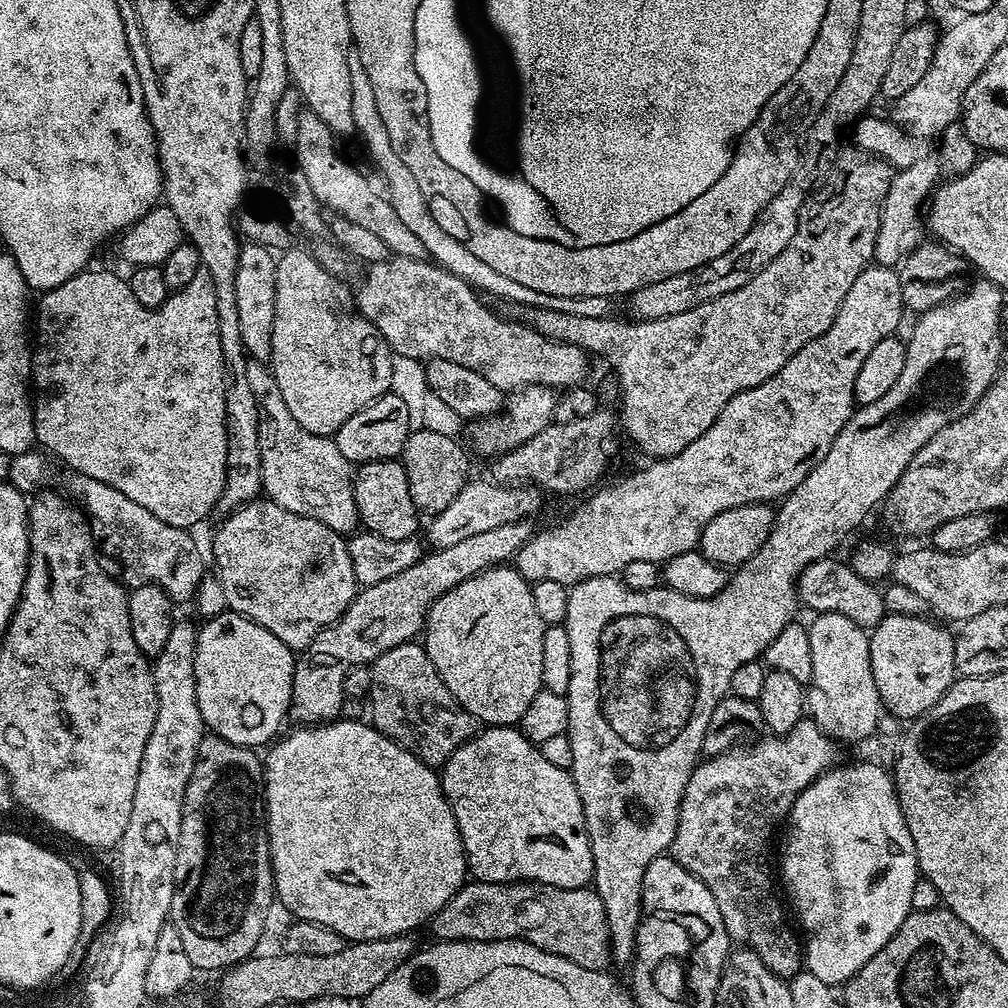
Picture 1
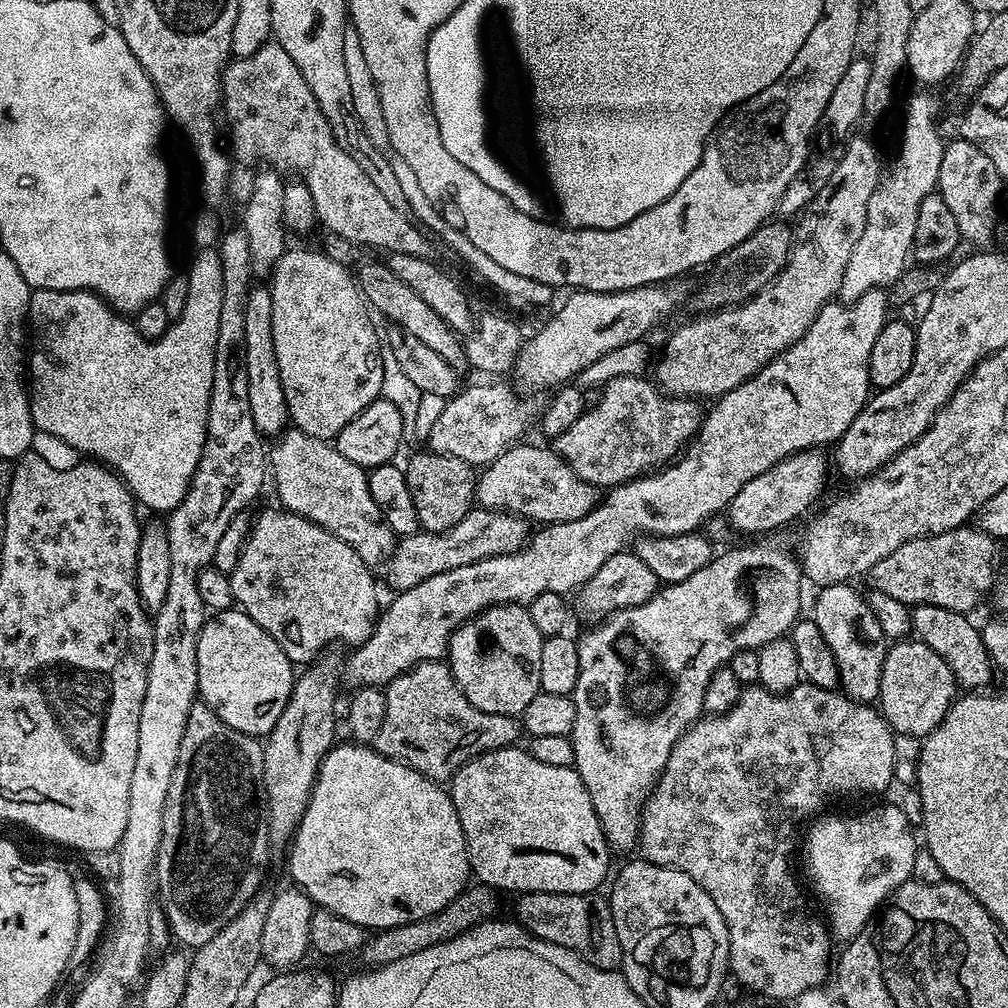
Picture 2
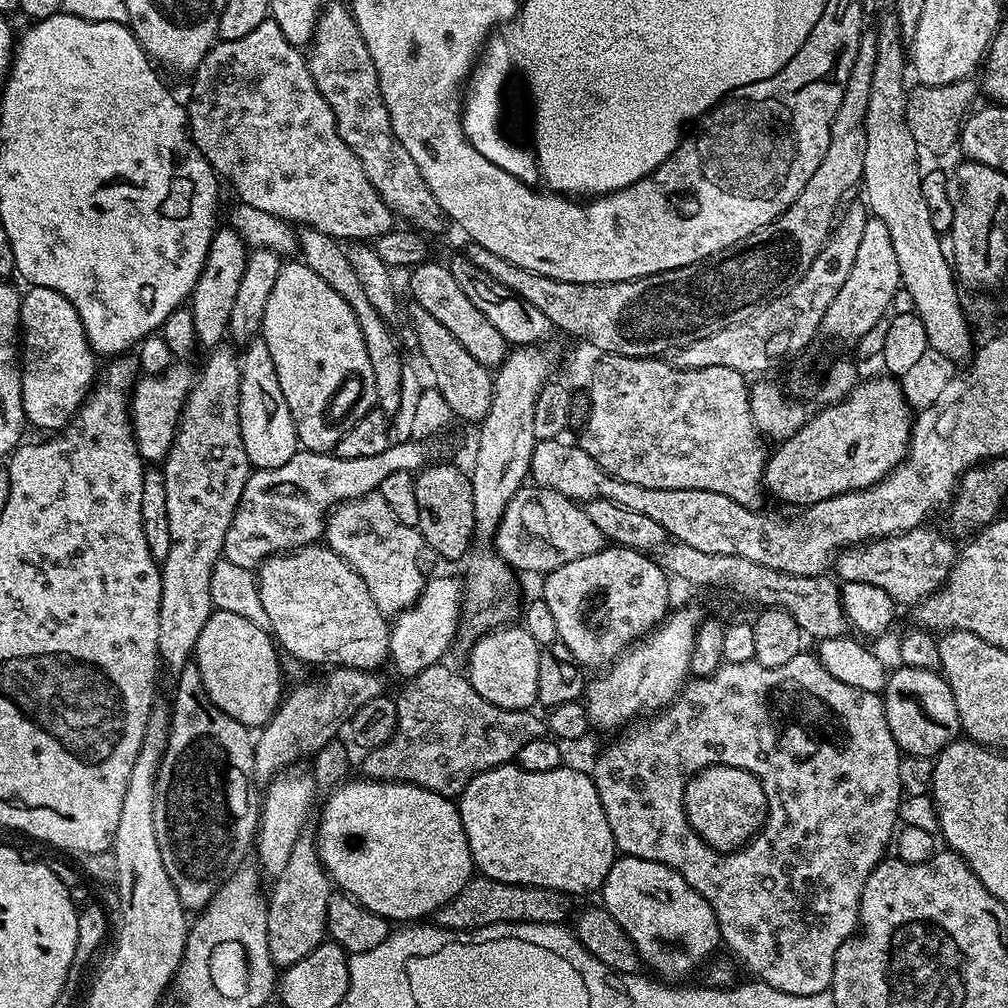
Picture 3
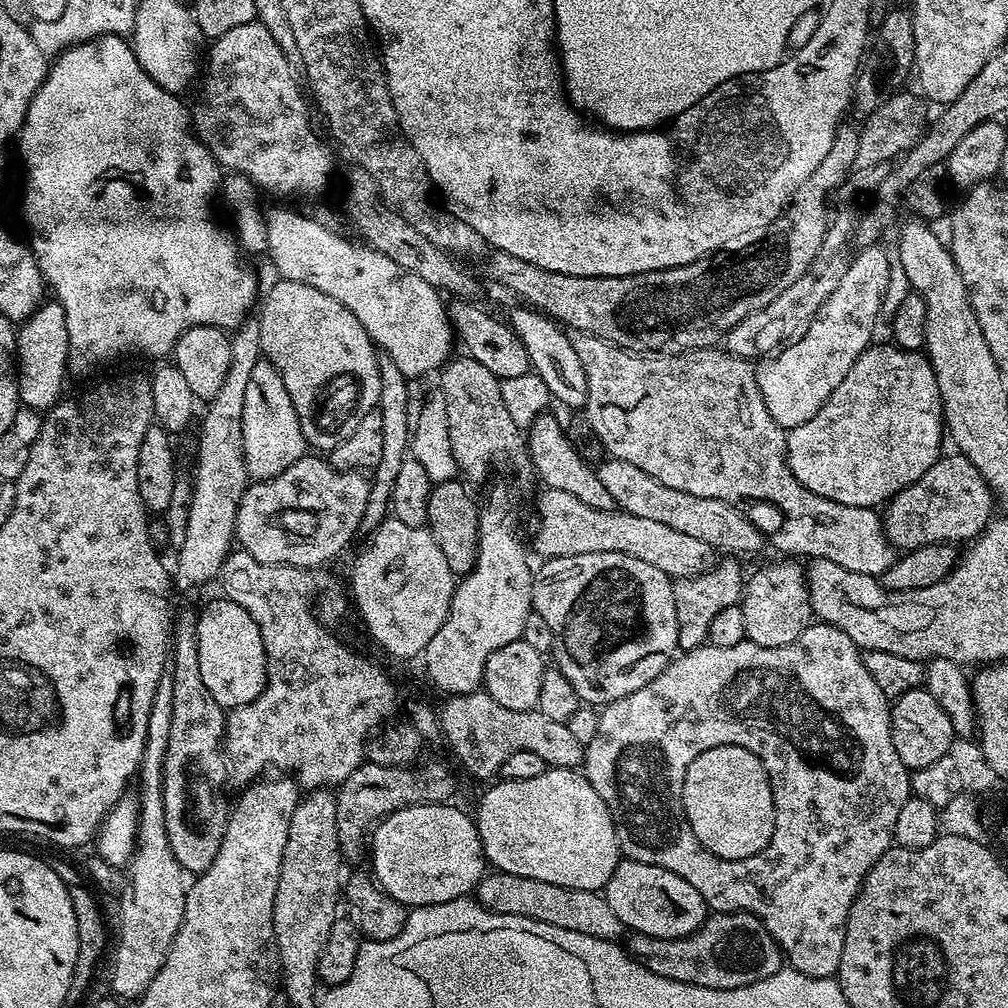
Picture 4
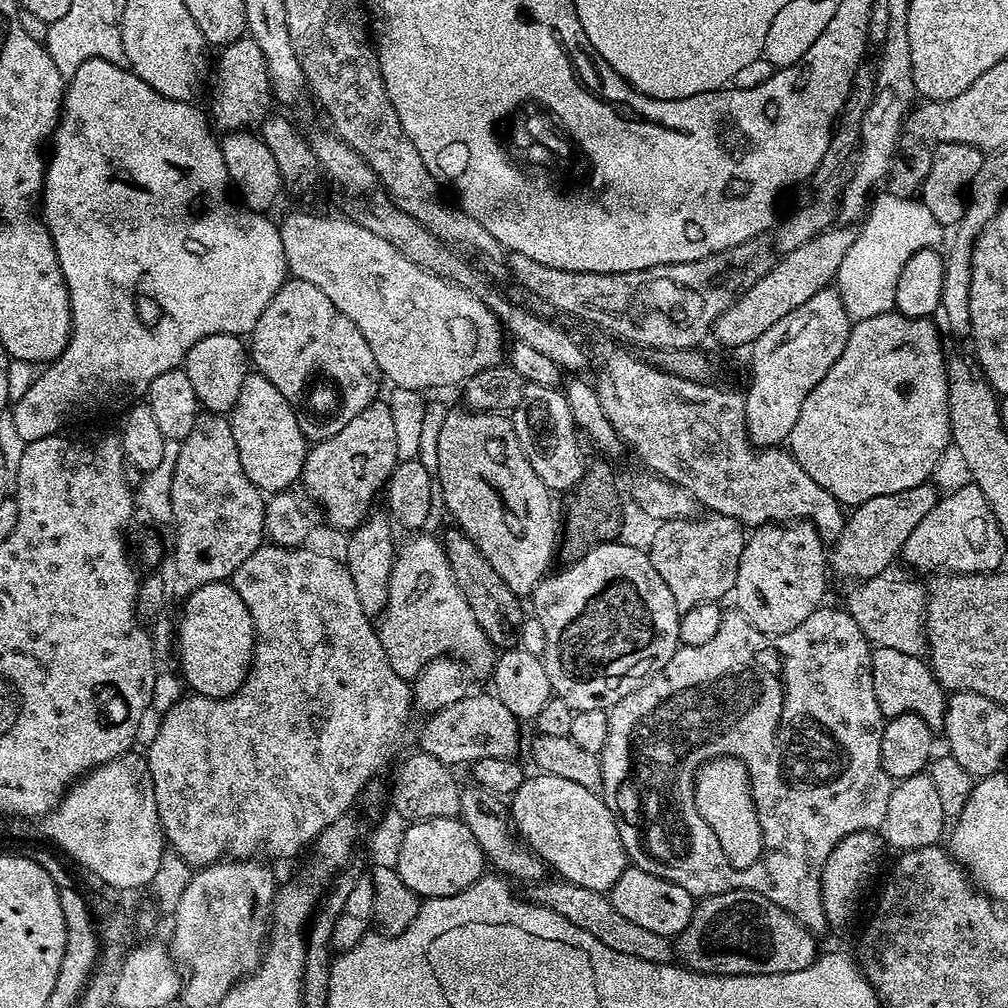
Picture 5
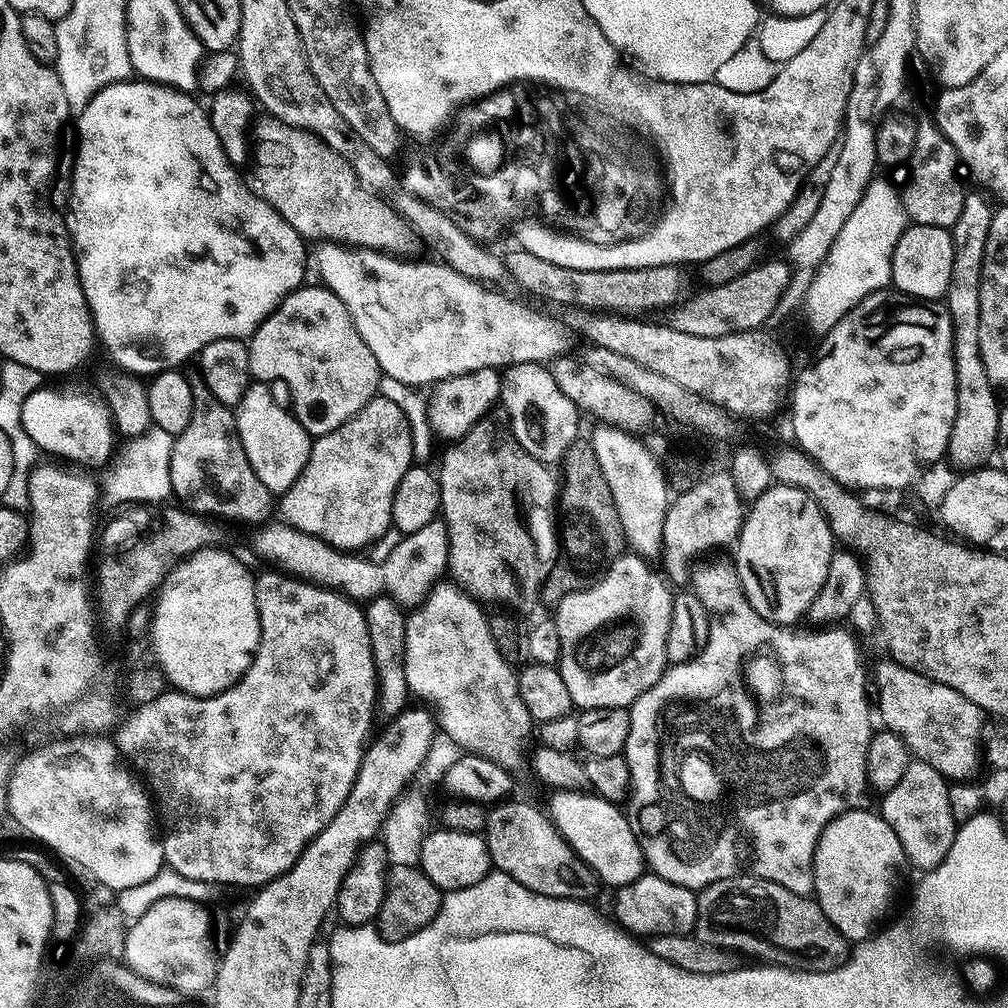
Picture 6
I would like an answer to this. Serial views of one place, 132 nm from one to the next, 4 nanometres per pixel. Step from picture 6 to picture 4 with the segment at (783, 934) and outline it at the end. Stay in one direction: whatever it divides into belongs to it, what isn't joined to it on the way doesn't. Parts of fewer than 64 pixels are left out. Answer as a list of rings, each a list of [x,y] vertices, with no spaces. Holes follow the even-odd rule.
[[[712,912],[705,915],[704,921],[694,931],[677,940],[654,938],[641,932],[632,932],[627,940],[628,955],[633,956],[642,966],[646,966],[646,970],[650,970],[662,978],[670,978],[674,982],[686,982],[694,986],[730,990],[738,986],[746,986],[750,982],[758,982],[762,978],[774,974],[782,966],[780,947],[774,942],[774,938],[766,930],[764,923],[749,912]]]

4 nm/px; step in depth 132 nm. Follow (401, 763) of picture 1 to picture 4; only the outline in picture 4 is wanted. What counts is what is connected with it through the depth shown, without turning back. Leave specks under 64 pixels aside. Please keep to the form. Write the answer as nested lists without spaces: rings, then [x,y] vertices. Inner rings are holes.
[[[452,802],[442,804],[415,804],[406,806],[394,814],[384,817],[370,832],[371,875],[382,891],[390,894],[409,909],[430,906],[431,904],[450,904],[459,896],[468,896],[486,874],[486,861],[476,821]]]

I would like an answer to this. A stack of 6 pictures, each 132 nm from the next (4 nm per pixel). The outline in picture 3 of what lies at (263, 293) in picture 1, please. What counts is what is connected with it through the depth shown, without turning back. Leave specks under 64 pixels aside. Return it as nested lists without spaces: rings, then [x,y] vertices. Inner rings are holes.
[[[263,338],[250,340],[240,356],[240,425],[246,458],[253,469],[286,466],[298,451],[294,418],[278,383],[278,370],[274,370],[270,346],[266,346]]]

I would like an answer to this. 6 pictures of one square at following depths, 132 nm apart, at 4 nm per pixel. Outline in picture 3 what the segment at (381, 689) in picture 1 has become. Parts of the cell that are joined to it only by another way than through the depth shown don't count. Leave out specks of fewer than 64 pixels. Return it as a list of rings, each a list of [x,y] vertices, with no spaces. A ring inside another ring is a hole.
[[[441,662],[430,666],[426,670],[422,670],[418,675],[411,677],[407,681],[408,684],[401,690],[400,696],[395,697],[396,702],[396,729],[394,734],[385,744],[377,748],[369,748],[363,753],[364,761],[361,762],[360,768],[365,777],[370,780],[399,780],[401,784],[417,784],[431,792],[437,792],[449,798],[459,797],[464,787],[470,783],[480,772],[485,772],[491,768],[497,768],[503,764],[510,764],[515,761],[518,750],[522,750],[522,746],[526,746],[526,742],[534,742],[534,738],[542,738],[546,735],[546,720],[543,715],[535,716],[535,711],[519,708],[518,710],[510,710],[509,708],[499,708],[490,702],[486,702],[486,698],[482,698],[482,694],[478,694],[474,690],[474,686],[470,686],[467,675],[455,672],[452,668],[447,668],[447,663]]]

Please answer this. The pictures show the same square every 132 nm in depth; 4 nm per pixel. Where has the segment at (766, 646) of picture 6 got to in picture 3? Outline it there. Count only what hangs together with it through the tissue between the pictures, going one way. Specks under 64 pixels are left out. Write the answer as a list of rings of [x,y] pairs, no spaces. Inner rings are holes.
[[[801,650],[794,658],[790,658],[790,662],[786,662],[786,666],[762,666],[755,659],[737,664],[723,663],[714,674],[689,679],[671,703],[659,709],[651,719],[644,718],[639,722],[629,723],[616,738],[609,748],[601,750],[596,765],[590,768],[590,775],[596,784],[606,822],[610,822],[617,849],[625,856],[646,858],[650,862],[670,866],[675,872],[682,874],[682,878],[686,878],[686,882],[690,882],[690,886],[698,890],[698,894],[702,894],[702,898],[706,898],[706,902],[714,910],[716,920],[720,924],[723,947],[728,947],[733,952],[731,955],[738,961],[739,967],[743,971],[745,968],[752,975],[749,977],[753,981],[774,986],[774,990],[782,990],[786,994],[799,996],[829,991],[838,946],[847,944],[860,922],[860,899],[866,886],[866,878],[876,869],[877,864],[885,859],[887,852],[884,851],[887,848],[889,851],[901,823],[902,793],[898,782],[898,766],[902,753],[894,742],[894,734],[890,734],[883,699],[877,693],[863,692],[854,686],[846,686],[846,682],[834,678],[834,674],[830,674],[830,670],[826,670],[826,666],[822,666],[820,659],[811,651]],[[716,764],[744,768],[756,776],[761,782],[768,803],[767,816],[760,831],[743,847],[723,854],[696,835],[684,812],[684,791],[688,780],[697,772]]]

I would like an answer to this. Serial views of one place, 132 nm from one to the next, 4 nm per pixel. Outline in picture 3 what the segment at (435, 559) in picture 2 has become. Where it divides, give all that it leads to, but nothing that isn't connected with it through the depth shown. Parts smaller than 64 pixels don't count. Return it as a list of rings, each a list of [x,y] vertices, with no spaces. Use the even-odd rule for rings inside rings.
[[[539,486],[522,487],[514,498],[510,498],[494,537],[496,555],[520,574],[547,574],[558,566],[566,566],[566,562],[600,552],[604,547],[606,541],[602,530],[586,518],[583,507],[577,501]]]

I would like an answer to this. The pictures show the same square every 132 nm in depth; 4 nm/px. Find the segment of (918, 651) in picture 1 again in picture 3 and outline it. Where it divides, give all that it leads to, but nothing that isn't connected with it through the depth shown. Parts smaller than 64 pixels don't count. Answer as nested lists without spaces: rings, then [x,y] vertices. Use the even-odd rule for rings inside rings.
[[[903,666],[897,669],[897,672],[893,671],[889,675],[882,693],[890,734],[894,734],[894,742],[900,747],[901,753],[910,756],[935,757],[937,752],[943,750],[947,744],[951,744],[961,735],[958,706],[954,706],[954,694],[939,671],[931,668],[905,668]]]

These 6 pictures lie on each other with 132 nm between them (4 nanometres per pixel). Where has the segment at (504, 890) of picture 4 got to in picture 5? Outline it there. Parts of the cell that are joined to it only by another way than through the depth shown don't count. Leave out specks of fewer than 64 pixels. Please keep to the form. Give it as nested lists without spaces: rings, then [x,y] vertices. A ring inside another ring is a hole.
[[[548,878],[543,882],[533,883],[529,888],[532,889],[526,892],[526,896],[532,903],[541,904],[554,910],[556,914],[562,914],[568,922],[574,922],[574,926],[582,926],[582,930],[586,930],[586,934],[594,934],[594,938],[598,938],[602,946],[610,946],[610,950],[618,950],[618,954],[642,958],[642,962],[673,963],[673,941],[662,934],[654,934],[654,930],[645,930],[644,927],[630,922],[630,918],[618,914],[605,893],[586,890],[586,886],[578,886],[559,878]]]

